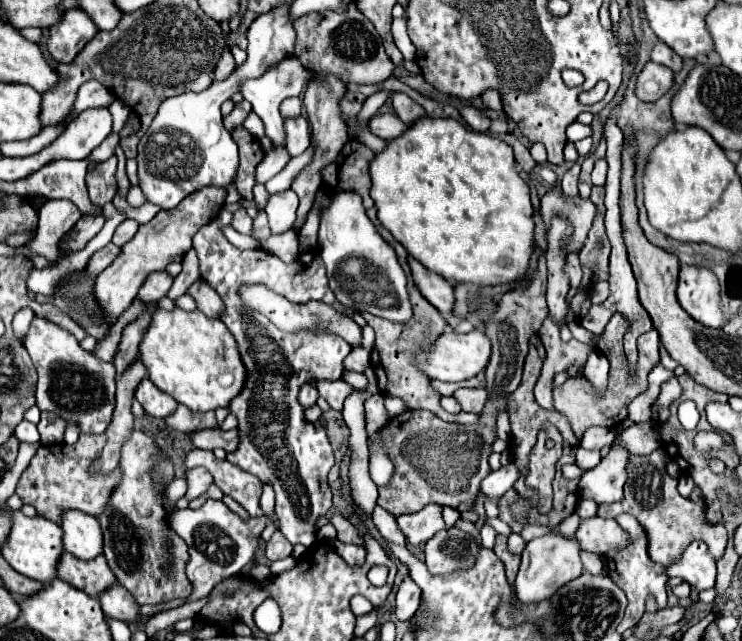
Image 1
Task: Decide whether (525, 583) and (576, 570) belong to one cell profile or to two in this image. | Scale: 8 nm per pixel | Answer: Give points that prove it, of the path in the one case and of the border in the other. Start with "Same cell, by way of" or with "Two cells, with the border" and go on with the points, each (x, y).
Same cell, by way of (550, 571)

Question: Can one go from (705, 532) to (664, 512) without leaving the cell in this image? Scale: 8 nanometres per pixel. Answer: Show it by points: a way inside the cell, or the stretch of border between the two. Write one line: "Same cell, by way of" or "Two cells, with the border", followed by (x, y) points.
Same cell, by way of (685, 519)

